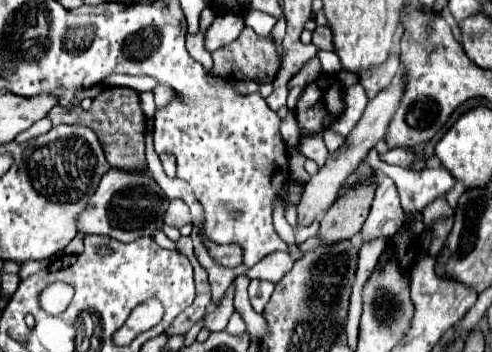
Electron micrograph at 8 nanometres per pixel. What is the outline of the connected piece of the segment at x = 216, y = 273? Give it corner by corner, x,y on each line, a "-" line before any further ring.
194,227
192,230
194,254
198,258
198,262
206,268
208,272
208,278
210,278
210,284
212,284
212,302
220,302
226,288
230,286
230,282
240,274
245,274
248,268
242,263
236,268
226,268
226,266
220,266
212,256
210,252
206,250
206,246
202,244
201,234
198,228

